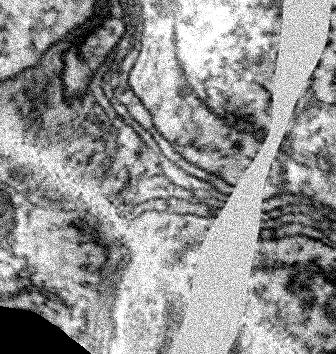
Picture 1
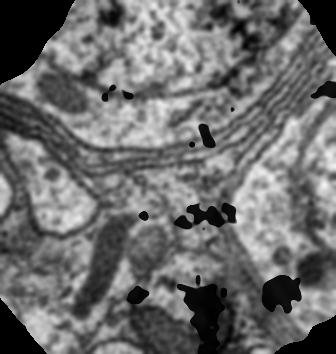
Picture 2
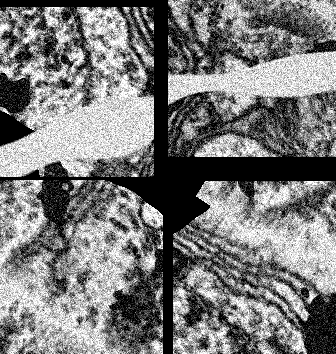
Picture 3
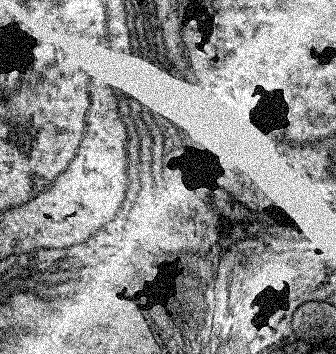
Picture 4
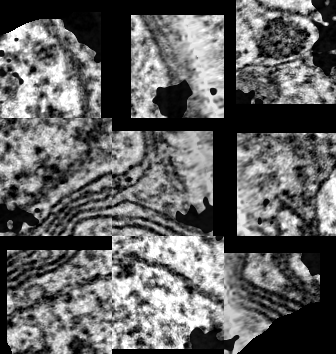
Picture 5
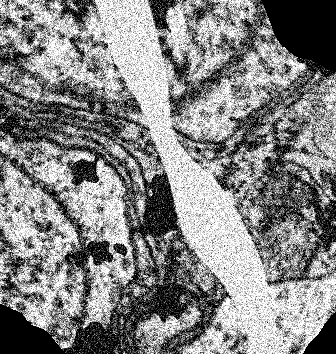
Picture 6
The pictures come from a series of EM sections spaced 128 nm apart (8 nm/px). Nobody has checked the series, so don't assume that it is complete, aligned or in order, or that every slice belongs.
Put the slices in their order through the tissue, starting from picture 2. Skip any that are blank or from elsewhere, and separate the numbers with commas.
2, 3, 1, 5, 6, 4

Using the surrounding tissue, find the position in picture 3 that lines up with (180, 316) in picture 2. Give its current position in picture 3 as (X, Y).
(113, 278)

